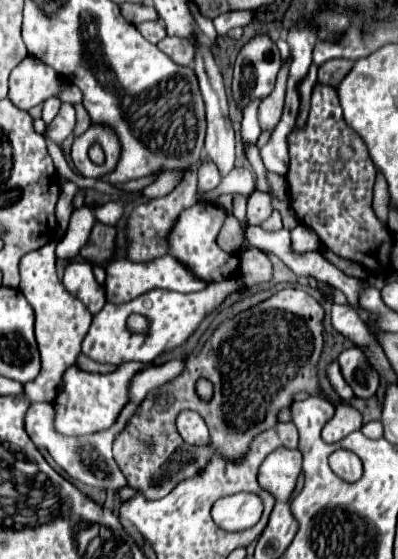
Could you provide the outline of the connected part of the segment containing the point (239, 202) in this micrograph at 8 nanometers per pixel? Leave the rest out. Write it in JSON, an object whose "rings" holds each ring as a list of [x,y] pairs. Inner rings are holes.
{"rings":[[[233,195],[233,215],[241,221],[243,229],[247,229],[247,219],[245,219],[245,203],[247,203],[247,197],[245,197],[245,195]]]}

